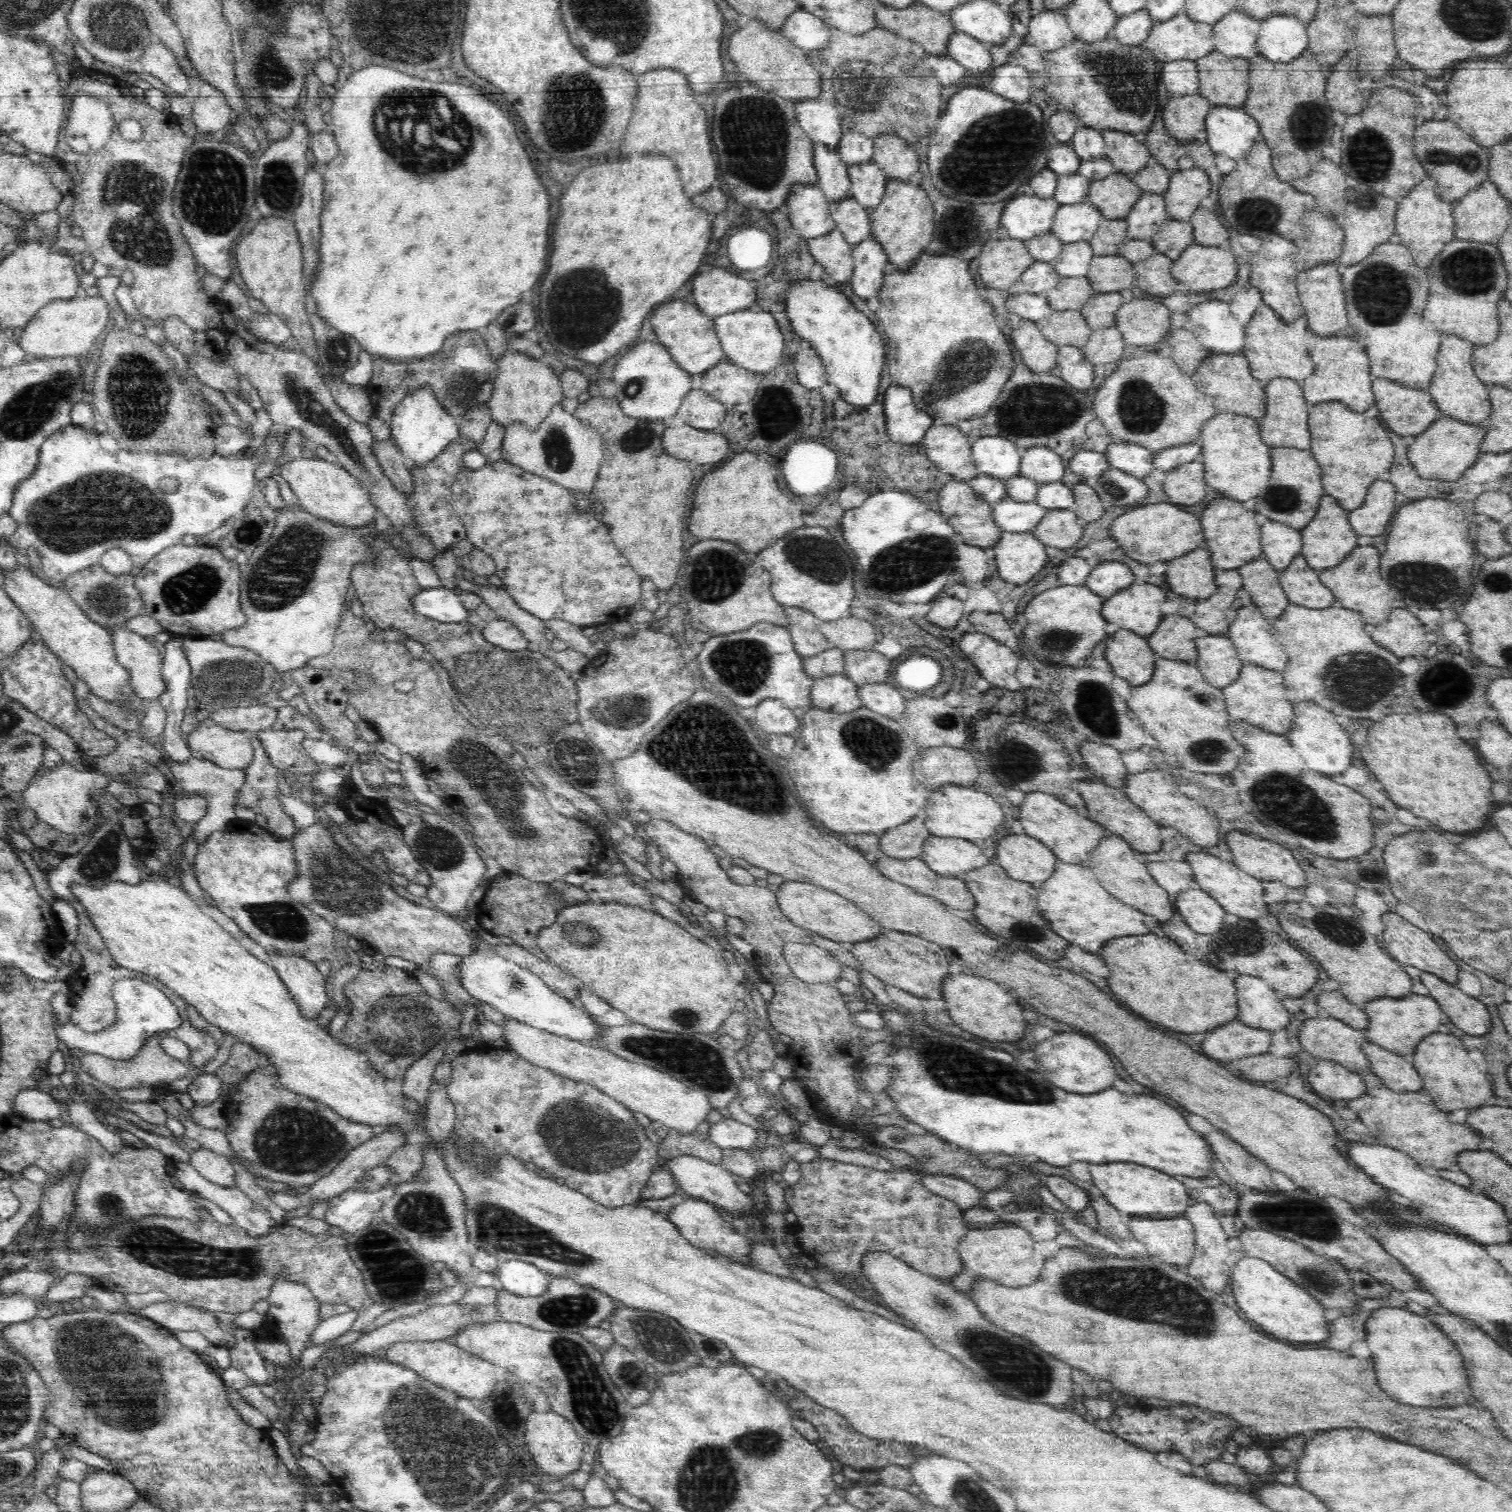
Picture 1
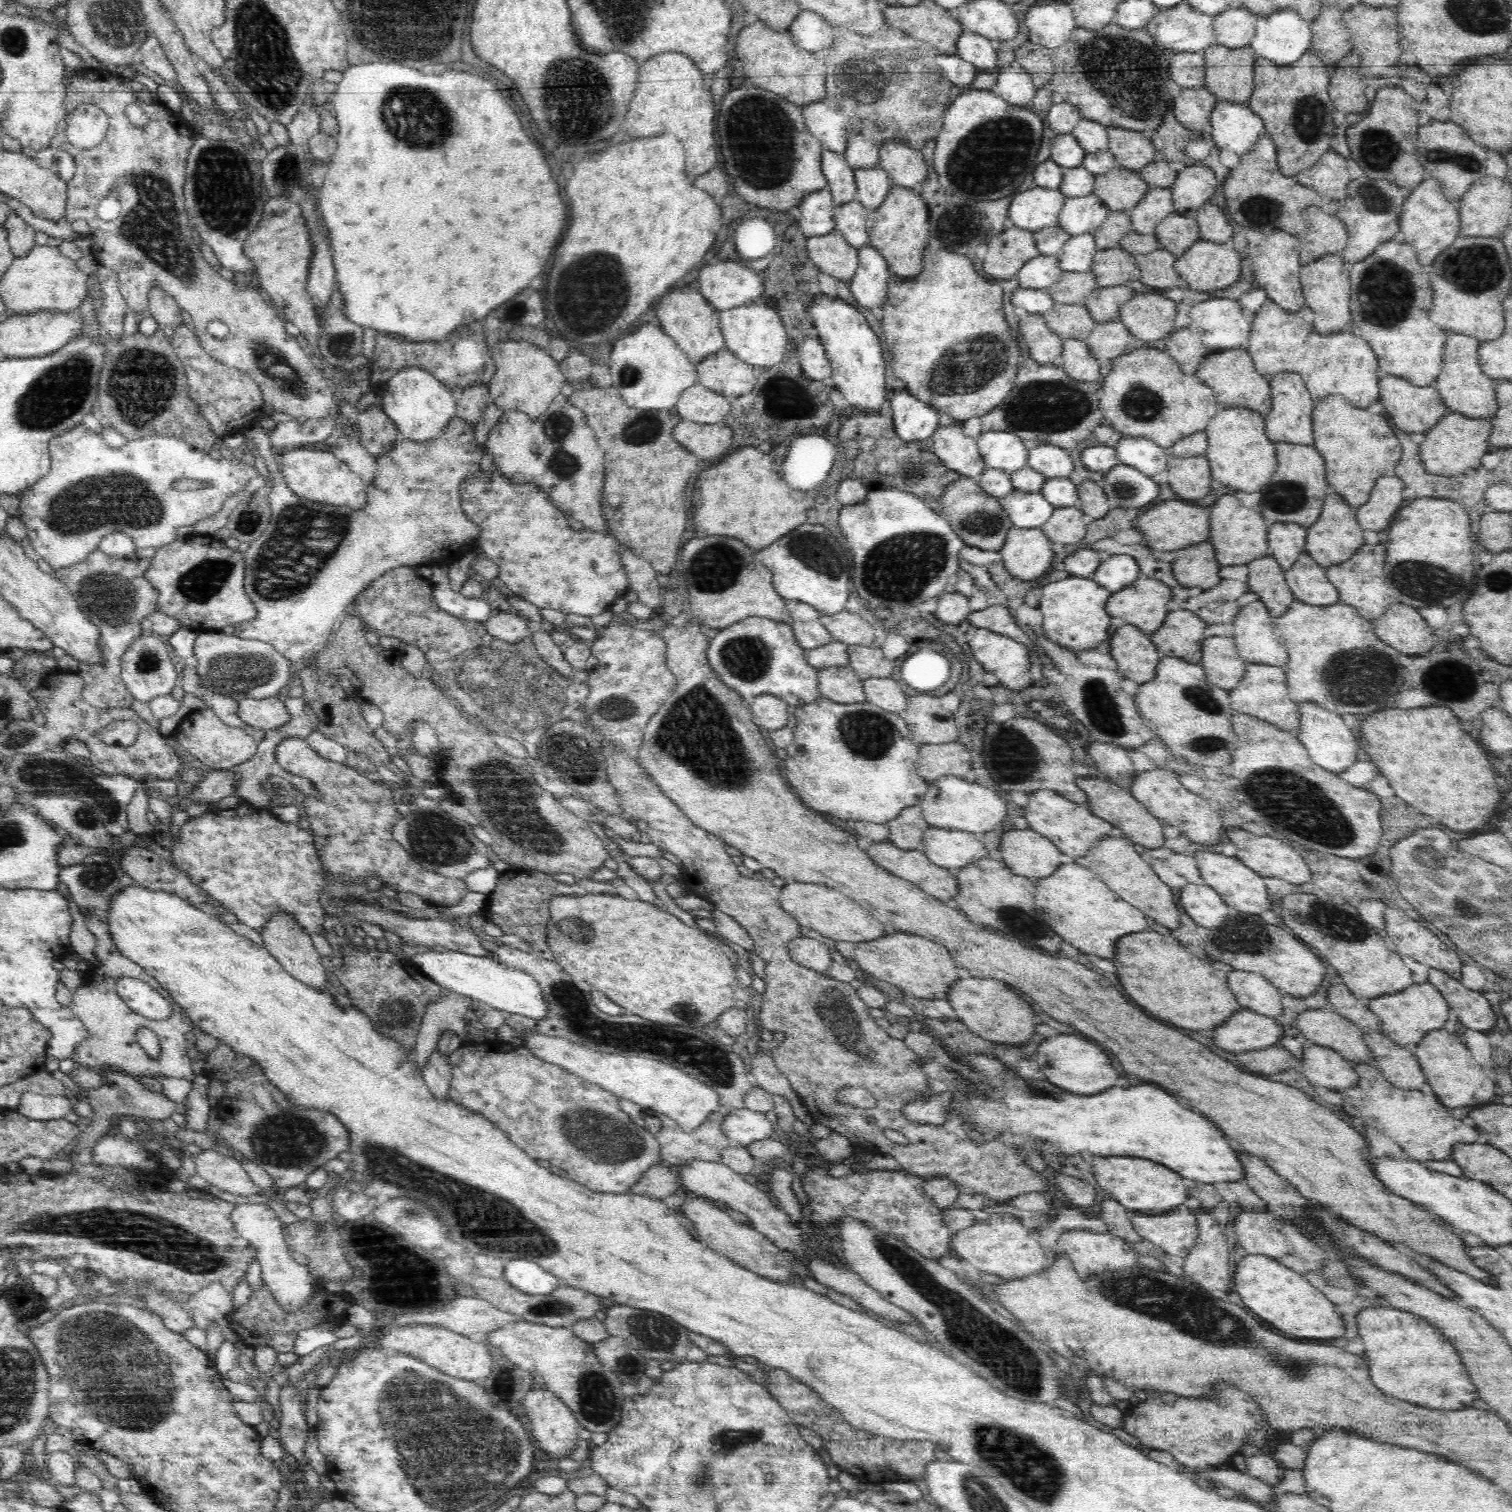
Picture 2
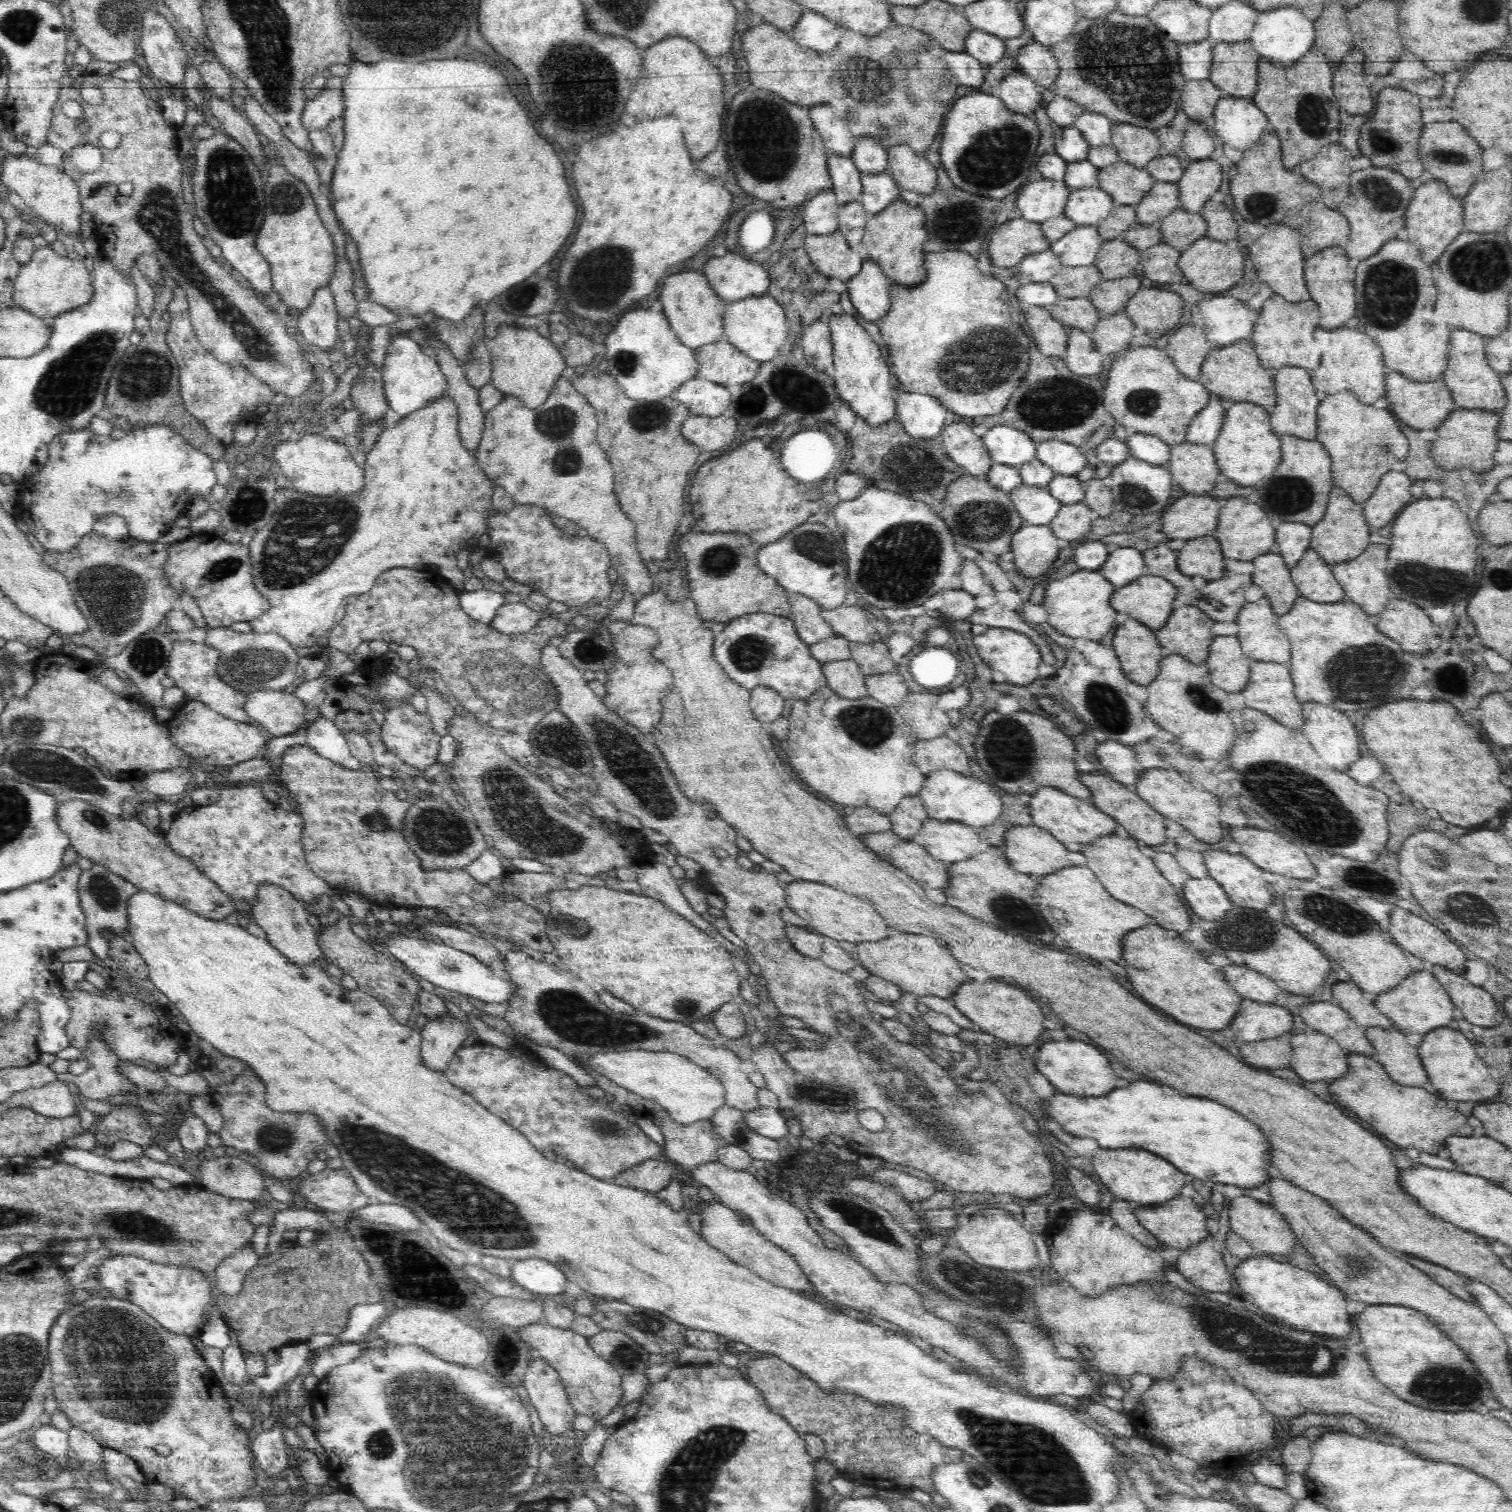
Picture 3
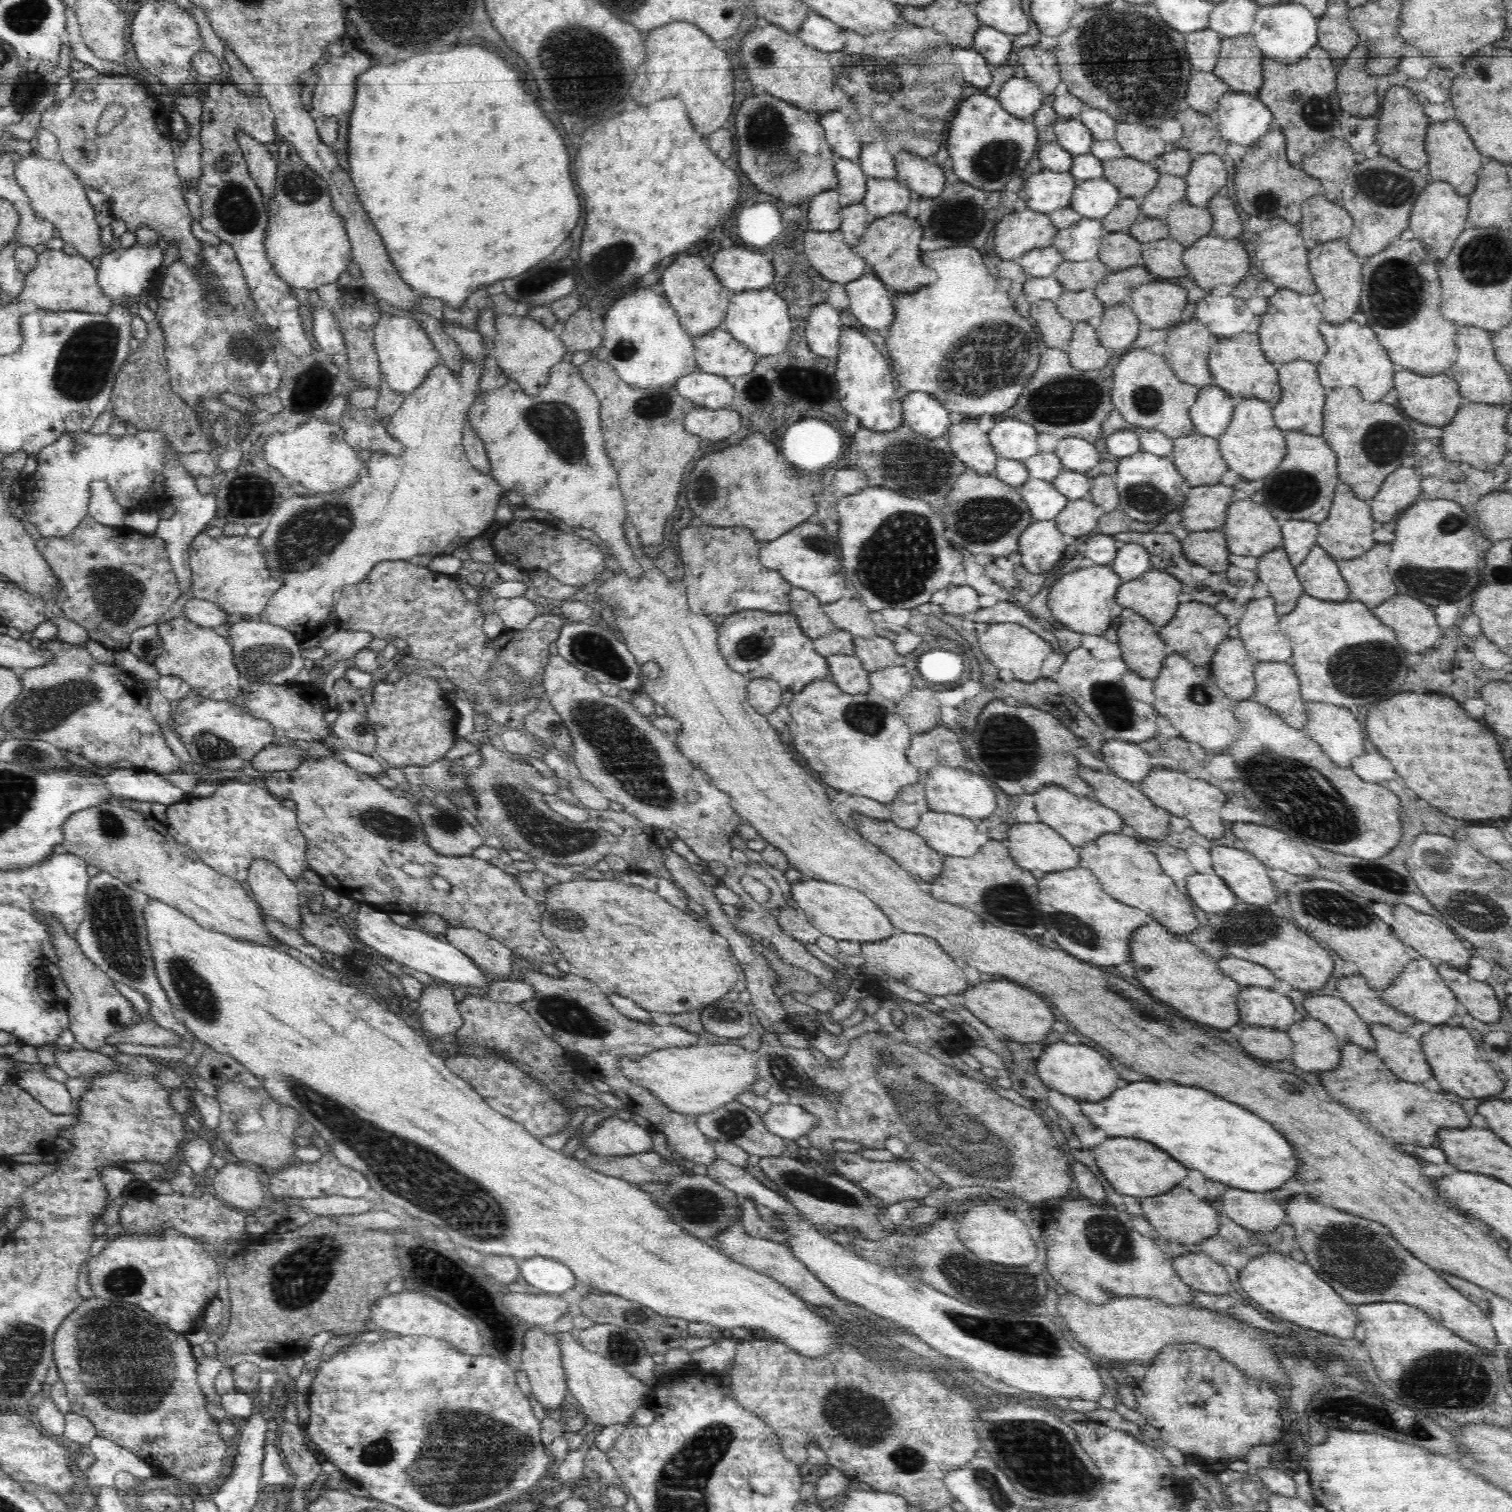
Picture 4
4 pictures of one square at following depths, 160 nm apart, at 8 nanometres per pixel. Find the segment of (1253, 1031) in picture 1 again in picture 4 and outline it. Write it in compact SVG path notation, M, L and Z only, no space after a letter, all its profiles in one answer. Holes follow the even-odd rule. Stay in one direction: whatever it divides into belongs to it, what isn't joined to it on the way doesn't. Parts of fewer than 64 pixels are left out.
M1246 986L1238 997L1242 1026L1263 1026L1276 1030L1288 1030L1299 1015L1291 998L1272 988Z

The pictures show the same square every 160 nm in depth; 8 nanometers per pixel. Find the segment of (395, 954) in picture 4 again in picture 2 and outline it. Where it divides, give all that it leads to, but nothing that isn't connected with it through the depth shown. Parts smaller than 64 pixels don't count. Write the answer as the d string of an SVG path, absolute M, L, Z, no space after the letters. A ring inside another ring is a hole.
M433 949L427 953L410 956L434 982L442 987L469 997L483 1004L484 1007L505 1010L512 1015L522 1015L534 1020L544 1020L548 1016L548 1003L538 981L532 975L510 968L488 956L472 956L460 951L447 950L436 952Z

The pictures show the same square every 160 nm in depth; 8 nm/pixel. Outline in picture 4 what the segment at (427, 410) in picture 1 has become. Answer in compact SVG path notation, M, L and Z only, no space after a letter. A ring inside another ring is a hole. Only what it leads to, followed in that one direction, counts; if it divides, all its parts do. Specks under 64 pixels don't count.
M406 313L405 317L381 314L374 330L374 342L380 359L380 370L386 386L394 392L402 392L406 397L424 382L434 366L441 362L441 354L430 342L428 335L415 319L414 313Z

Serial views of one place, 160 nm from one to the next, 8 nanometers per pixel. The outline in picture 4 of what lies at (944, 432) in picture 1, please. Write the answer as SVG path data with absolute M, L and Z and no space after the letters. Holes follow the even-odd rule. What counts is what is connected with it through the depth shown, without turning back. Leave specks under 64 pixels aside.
M970 422L950 425L947 437L955 457L982 475L993 474L1000 457L994 452L988 435Z

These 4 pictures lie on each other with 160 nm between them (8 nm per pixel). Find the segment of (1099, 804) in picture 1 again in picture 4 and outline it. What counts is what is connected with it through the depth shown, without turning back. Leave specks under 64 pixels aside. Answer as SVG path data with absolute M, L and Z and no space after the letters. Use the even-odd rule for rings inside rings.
M1080 765L1077 770L1085 782L1088 782L1095 790L1094 799L1100 804L1115 810L1123 818L1128 826L1131 826L1139 834L1139 838L1152 838L1160 840L1167 836L1171 813L1159 806L1156 806L1142 791L1136 787L1136 784L1119 778L1111 773L1102 773L1098 770L1090 770L1090 767Z

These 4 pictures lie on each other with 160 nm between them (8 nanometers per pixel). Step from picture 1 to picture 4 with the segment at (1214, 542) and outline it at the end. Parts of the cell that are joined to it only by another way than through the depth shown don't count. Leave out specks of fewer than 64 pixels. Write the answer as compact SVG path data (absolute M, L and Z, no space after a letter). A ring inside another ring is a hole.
M1244 499L1234 501L1230 504L1222 531L1227 538L1228 550L1232 554L1238 554L1238 556L1255 556L1258 558L1272 549L1283 546L1281 525L1275 518L1272 518L1272 513L1266 506L1260 506L1256 502Z

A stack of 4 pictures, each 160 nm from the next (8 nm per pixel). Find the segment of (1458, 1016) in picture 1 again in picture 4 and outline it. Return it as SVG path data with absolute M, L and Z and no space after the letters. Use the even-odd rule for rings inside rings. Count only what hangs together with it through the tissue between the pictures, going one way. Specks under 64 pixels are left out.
M1437 962L1435 965L1446 986L1468 1014L1485 1023L1496 1022L1500 1018L1502 1009L1494 993L1492 981L1482 982L1470 978L1464 971L1446 963Z

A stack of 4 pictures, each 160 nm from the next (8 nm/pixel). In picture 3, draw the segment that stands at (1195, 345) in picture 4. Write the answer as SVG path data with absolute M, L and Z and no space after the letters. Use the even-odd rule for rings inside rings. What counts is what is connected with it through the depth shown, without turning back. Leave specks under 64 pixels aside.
M1183 322L1172 333L1164 352L1174 361L1180 373L1197 380L1201 366L1214 345L1200 327L1188 322Z

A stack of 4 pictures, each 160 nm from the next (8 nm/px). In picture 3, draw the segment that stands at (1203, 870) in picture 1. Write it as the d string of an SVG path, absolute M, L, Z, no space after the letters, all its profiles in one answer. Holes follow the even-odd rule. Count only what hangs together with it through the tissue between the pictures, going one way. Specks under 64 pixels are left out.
M1218 849L1203 856L1209 878L1220 883L1234 904L1265 910L1272 903L1274 893L1262 875L1264 869L1241 853L1230 854L1225 849Z

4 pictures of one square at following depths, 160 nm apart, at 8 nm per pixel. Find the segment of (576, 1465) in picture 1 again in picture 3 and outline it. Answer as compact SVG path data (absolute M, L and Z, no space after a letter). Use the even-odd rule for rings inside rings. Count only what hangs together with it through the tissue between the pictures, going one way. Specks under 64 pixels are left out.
M531 1358L521 1388L524 1398L536 1409L546 1432L571 1435L575 1411L560 1375L543 1358Z

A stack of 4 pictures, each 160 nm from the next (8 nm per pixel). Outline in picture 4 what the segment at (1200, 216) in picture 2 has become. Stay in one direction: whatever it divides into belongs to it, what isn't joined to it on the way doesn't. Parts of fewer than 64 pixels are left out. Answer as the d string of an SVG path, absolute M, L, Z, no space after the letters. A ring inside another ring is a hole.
M1215 195L1206 207L1214 219L1211 234L1224 239L1240 239L1246 224L1234 211L1234 202L1228 197Z

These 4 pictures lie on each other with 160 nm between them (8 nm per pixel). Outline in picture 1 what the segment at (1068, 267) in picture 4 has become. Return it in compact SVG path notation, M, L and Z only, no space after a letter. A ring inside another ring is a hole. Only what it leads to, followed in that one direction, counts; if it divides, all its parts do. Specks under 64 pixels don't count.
M1062 277L1056 288L1047 291L1047 298L1050 307L1055 311L1068 309L1080 311L1094 294L1087 277Z

